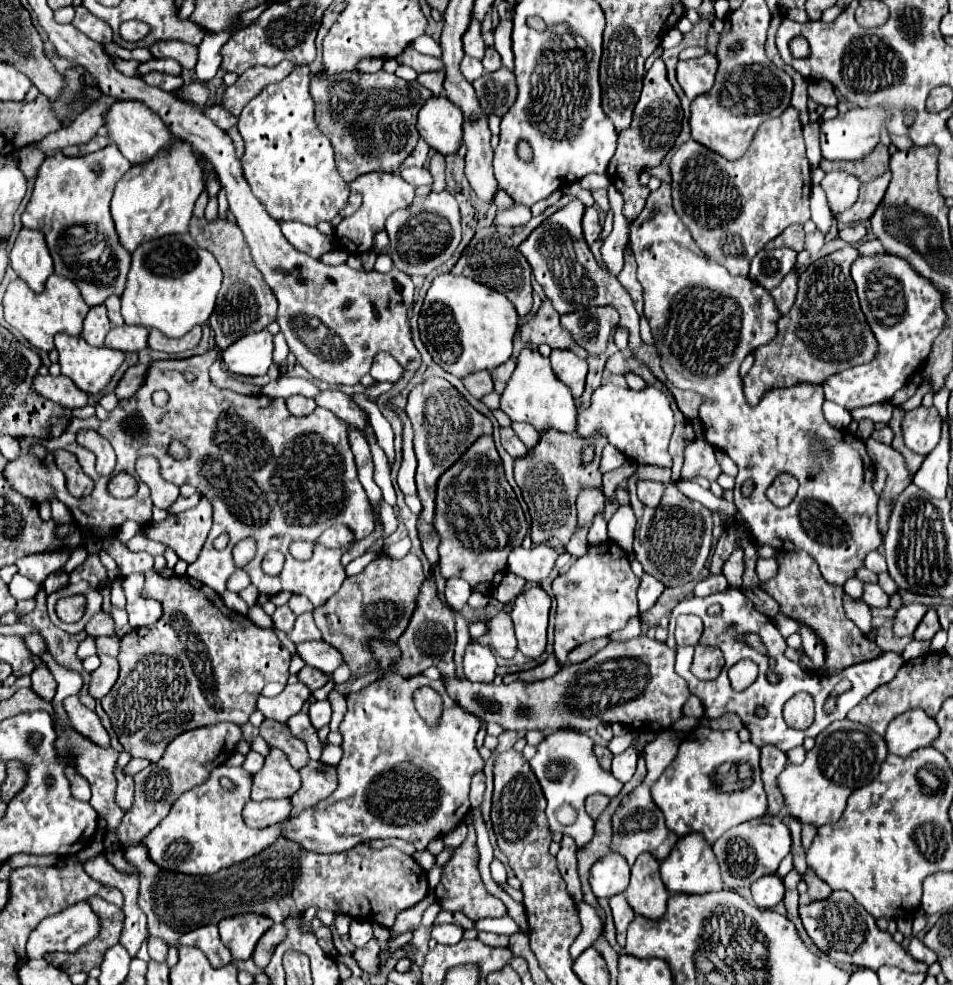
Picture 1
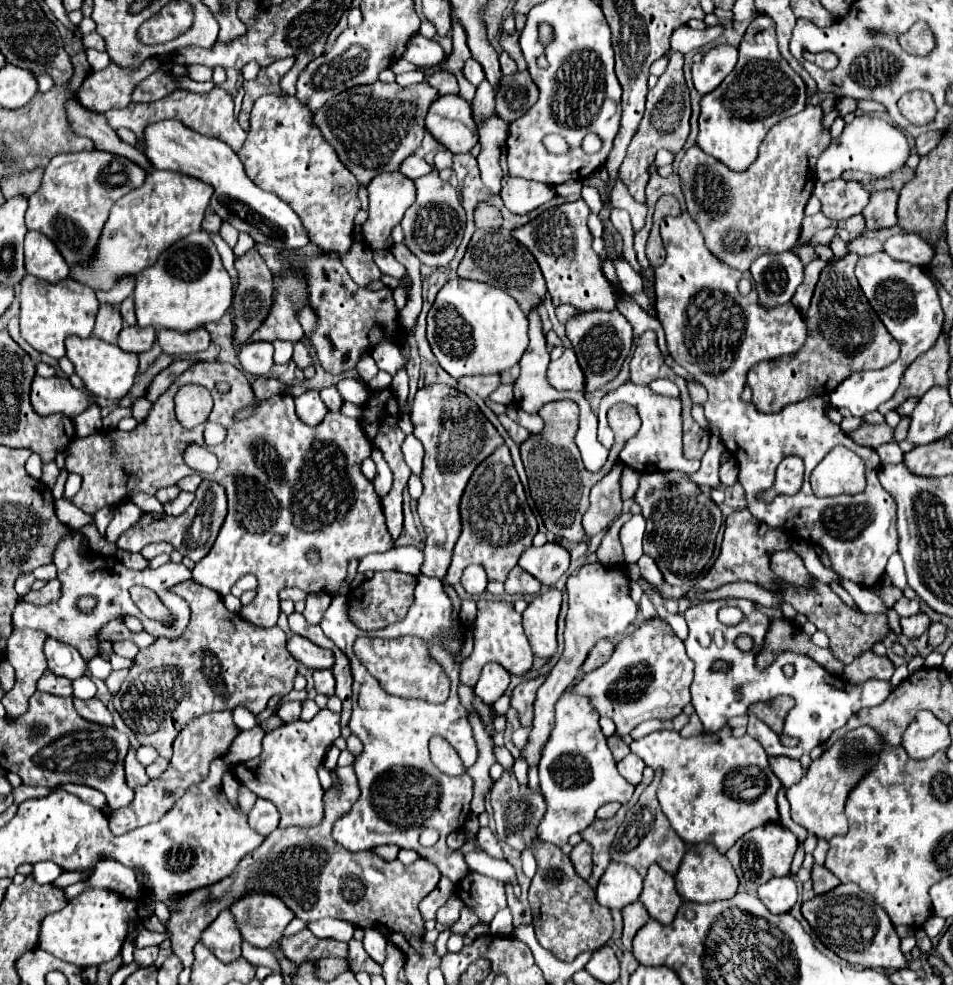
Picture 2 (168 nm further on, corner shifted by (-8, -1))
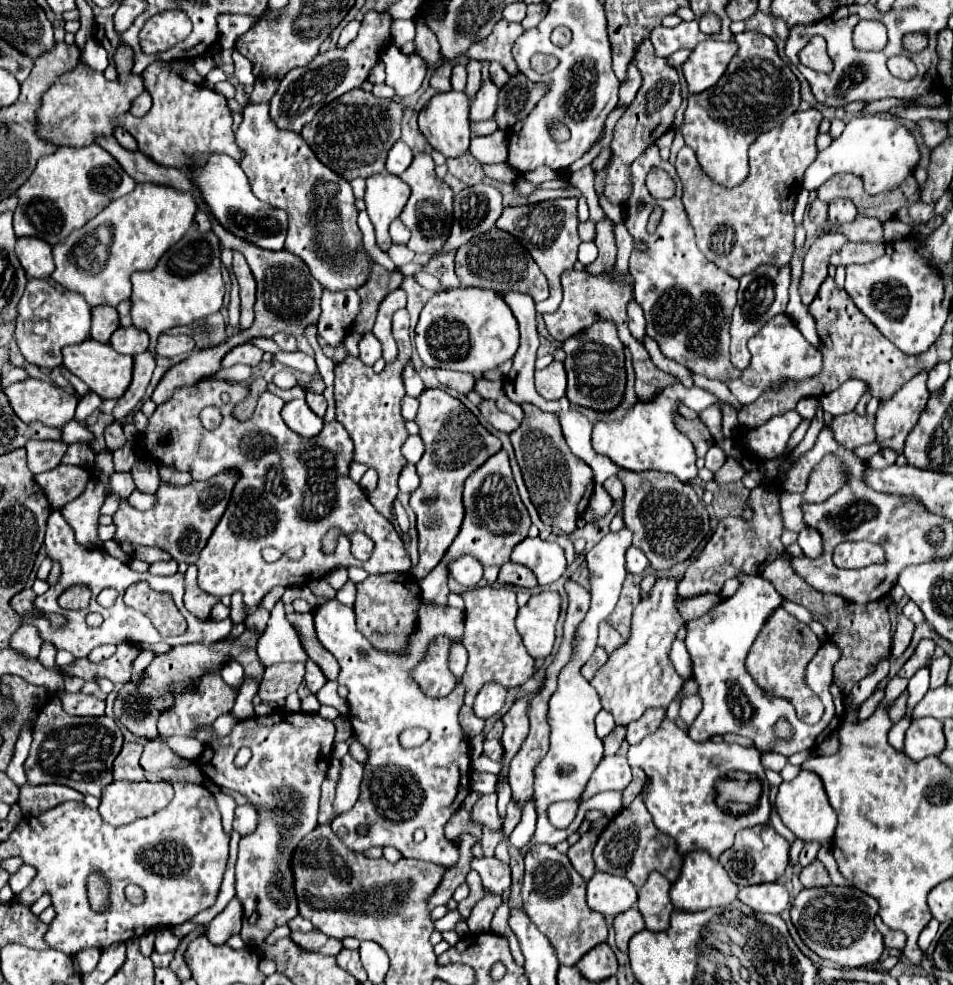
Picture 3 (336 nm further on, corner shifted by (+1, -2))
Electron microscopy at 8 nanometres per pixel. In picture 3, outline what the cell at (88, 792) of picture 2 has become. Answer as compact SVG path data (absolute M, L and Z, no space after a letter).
M22 785L20 787L20 799L18 805L22 807L22 813L28 815L40 815L64 801L82 801L84 797L66 785Z

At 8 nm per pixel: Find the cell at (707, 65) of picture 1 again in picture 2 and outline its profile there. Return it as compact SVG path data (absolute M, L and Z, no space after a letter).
M713 46L699 62L693 64L693 84L697 92L703 96L713 92L723 78L735 68L737 48L733 46Z

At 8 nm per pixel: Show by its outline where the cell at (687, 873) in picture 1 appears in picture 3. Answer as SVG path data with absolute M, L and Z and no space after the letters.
M692 851L692 853L684 855L684 865L682 865L680 877L676 879L676 883L672 883L670 899L672 899L676 909L704 911L704 909L710 909L710 907L730 905L736 899L738 891L740 891L740 887L736 883L732 883L726 869L716 859L712 859L704 851Z

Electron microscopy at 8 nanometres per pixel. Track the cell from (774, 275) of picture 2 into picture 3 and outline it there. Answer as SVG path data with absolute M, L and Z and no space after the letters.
M762 265L756 271L740 277L740 289L738 289L738 303L734 307L732 323L730 323L730 335L732 335L732 363L734 357L740 353L748 353L746 343L750 337L754 337L770 319L784 313L788 303L788 287L790 287L790 267L776 269L772 265Z

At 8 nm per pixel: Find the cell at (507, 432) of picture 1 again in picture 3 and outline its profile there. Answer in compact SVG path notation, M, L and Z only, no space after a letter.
M484 399L484 401L478 405L478 409L480 409L482 417L484 417L492 427L496 427L496 429L500 429L500 431L504 431L504 433L512 433L512 431L518 429L518 425L520 425L514 417L510 417L510 415L504 413L504 411L500 411L500 409L496 407L496 403L490 401L490 399Z

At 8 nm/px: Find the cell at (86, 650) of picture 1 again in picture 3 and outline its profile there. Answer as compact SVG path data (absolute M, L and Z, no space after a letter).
M142 651L132 664L132 675L144 671L150 662L154 659L156 652Z

